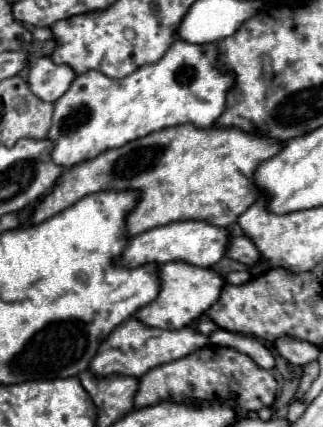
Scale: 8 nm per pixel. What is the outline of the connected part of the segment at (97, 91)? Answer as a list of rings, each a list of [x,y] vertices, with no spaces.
[[[177,40],[165,52],[165,56],[149,66],[137,68],[133,74],[115,80],[97,70],[77,76],[71,88],[53,104],[53,122],[49,128],[49,140],[53,142],[51,158],[59,166],[75,166],[91,160],[105,150],[121,148],[133,140],[139,140],[151,132],[171,128],[177,124],[193,124],[197,128],[213,126],[213,122],[225,110],[225,94],[233,86],[233,74],[217,70],[217,44],[189,44]]]

